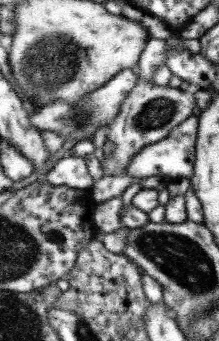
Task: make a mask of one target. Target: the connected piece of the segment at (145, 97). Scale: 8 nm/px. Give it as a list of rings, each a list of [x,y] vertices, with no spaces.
[[[134,65],[131,69],[136,73],[138,80],[107,130],[107,140],[111,140],[116,145],[116,149],[105,156],[105,166],[101,166],[104,171],[103,176],[127,173],[126,169],[132,155],[135,155],[144,145],[169,136],[174,127],[193,115],[196,106],[195,97],[187,90],[168,85],[157,86],[152,79],[144,79],[140,76],[138,65]]]

